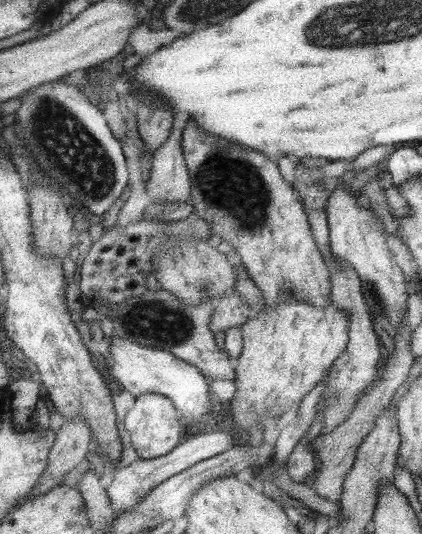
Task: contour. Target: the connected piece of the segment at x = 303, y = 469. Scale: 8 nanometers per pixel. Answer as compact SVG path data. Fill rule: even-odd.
M314 412L312 422L307 429L307 435L303 434L295 444L293 451L288 455L285 463L287 476L299 484L309 483L316 471L317 461L310 451L309 442L319 435L323 424L321 413Z

